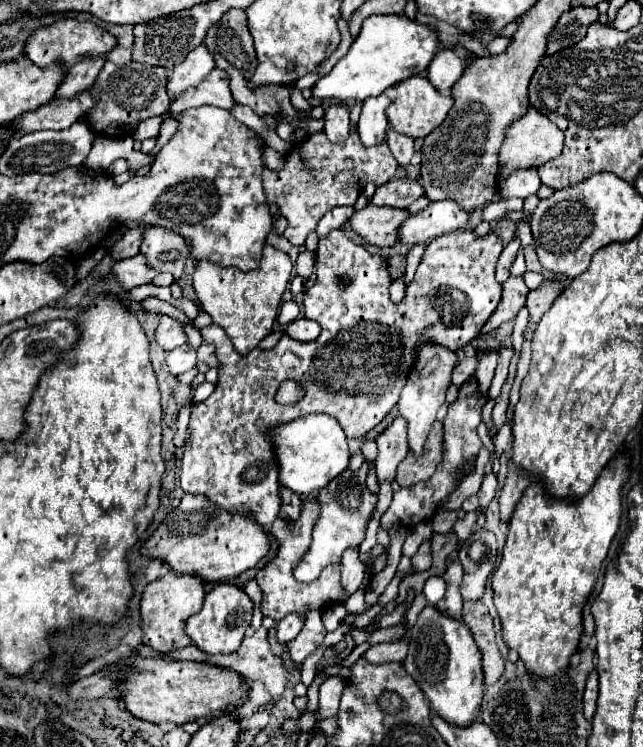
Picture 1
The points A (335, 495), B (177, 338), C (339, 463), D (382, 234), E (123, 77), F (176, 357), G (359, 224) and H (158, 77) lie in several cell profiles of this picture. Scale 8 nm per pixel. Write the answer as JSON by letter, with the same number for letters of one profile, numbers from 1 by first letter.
{"A":1,"B":2,"C":3,"D":4,"E":5,"F":6,"G":4,"H":5}

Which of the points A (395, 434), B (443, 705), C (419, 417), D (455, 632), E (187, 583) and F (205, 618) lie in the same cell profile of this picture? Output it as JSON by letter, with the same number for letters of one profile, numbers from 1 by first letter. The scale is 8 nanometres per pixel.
{"A":1,"B":2,"C":3,"D":2,"E":4,"F":5}

